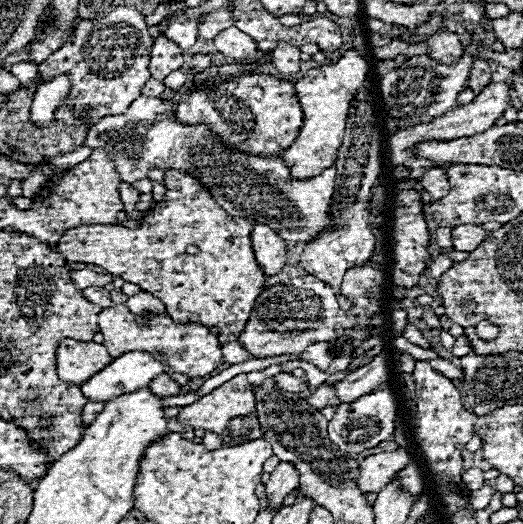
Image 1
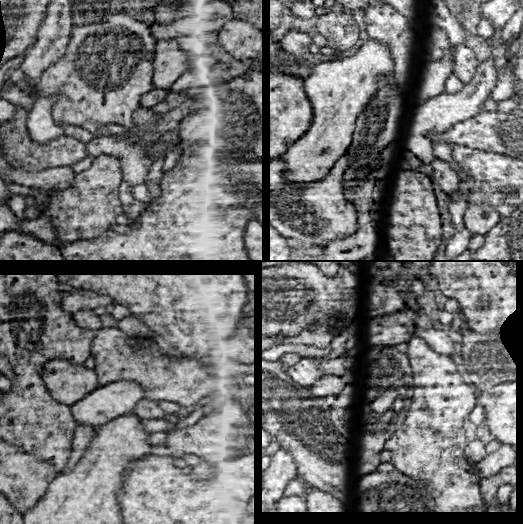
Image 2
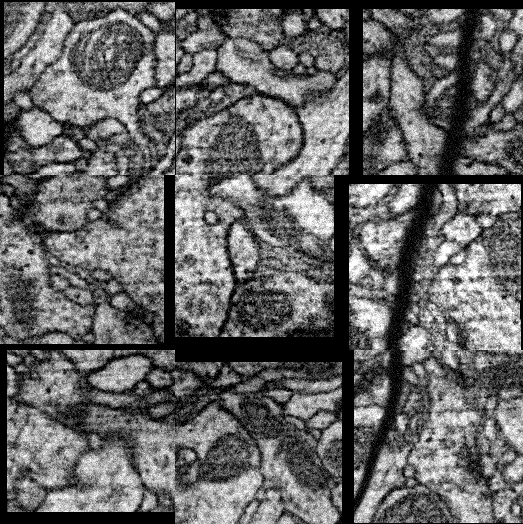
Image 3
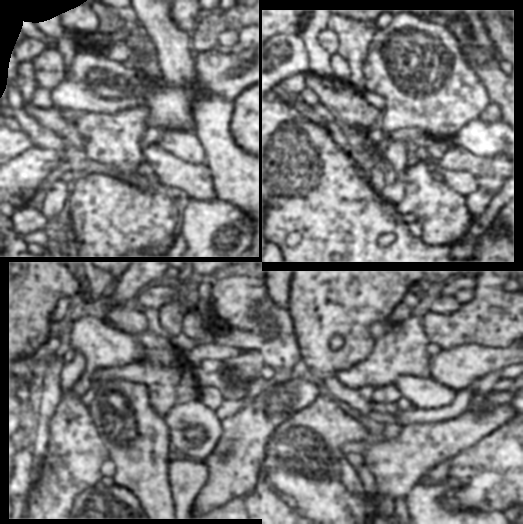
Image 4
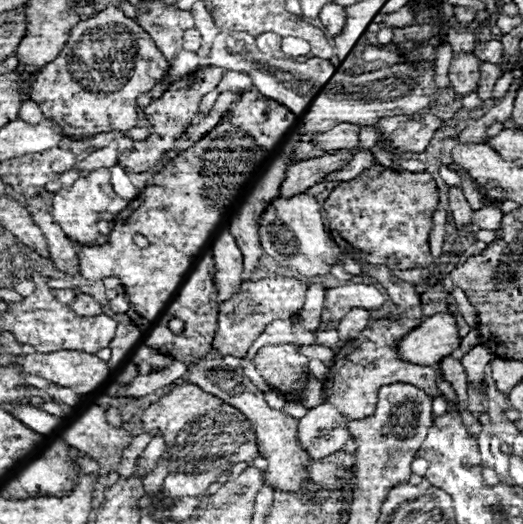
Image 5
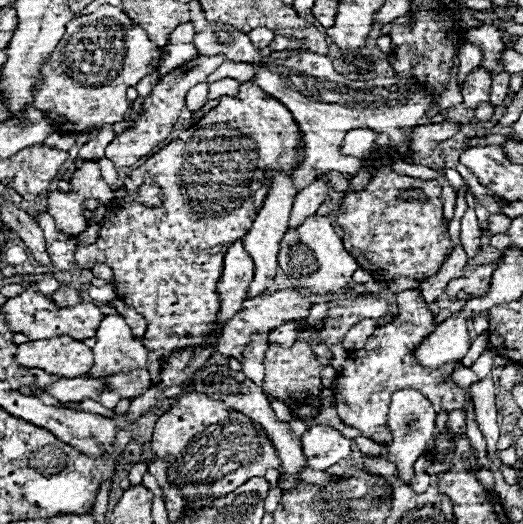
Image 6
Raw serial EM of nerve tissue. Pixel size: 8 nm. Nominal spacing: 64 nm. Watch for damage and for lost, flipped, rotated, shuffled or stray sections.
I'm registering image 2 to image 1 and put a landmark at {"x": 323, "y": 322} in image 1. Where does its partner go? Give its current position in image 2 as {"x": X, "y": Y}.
{"x": 319, "y": 307}

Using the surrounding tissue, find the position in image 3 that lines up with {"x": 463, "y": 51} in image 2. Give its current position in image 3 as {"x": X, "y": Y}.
{"x": 482, "y": 67}

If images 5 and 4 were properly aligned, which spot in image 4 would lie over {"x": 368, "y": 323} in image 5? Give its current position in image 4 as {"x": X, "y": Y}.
{"x": 155, "y": 324}

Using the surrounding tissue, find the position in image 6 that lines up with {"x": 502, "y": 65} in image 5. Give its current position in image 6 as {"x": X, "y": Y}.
{"x": 510, "y": 72}

